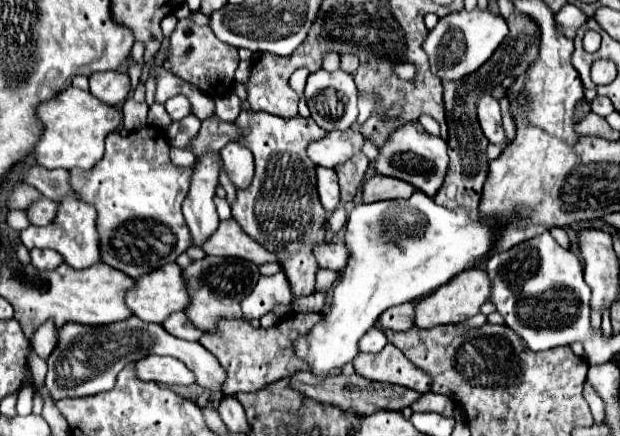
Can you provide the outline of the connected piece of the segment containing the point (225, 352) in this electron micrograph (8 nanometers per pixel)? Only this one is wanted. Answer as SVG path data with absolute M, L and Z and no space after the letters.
M291 313L283 317L269 329L253 329L247 321L231 319L219 321L219 329L205 333L199 343L205 345L227 369L227 381L223 383L223 393L235 395L239 391L257 391L283 377L291 377L297 371L311 371L307 361L299 359L293 349L293 341L309 333L317 323L323 321L323 313Z

